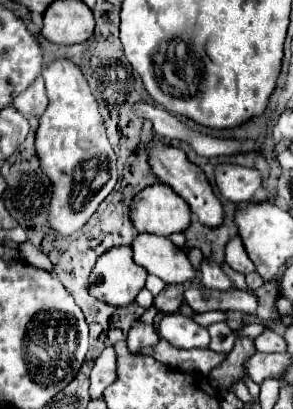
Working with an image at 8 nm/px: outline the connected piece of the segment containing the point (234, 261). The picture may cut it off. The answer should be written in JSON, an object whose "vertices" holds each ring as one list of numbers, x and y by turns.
{"vertices":[[235,237,235,239,231,239,231,241,227,243,225,261,227,261,227,265,229,265,233,271,239,271,239,273,245,273,245,275,247,275,247,273,253,273,253,271,255,271,255,265,253,265,253,261,249,259,247,251,243,249,243,243,241,243,239,237]]}

